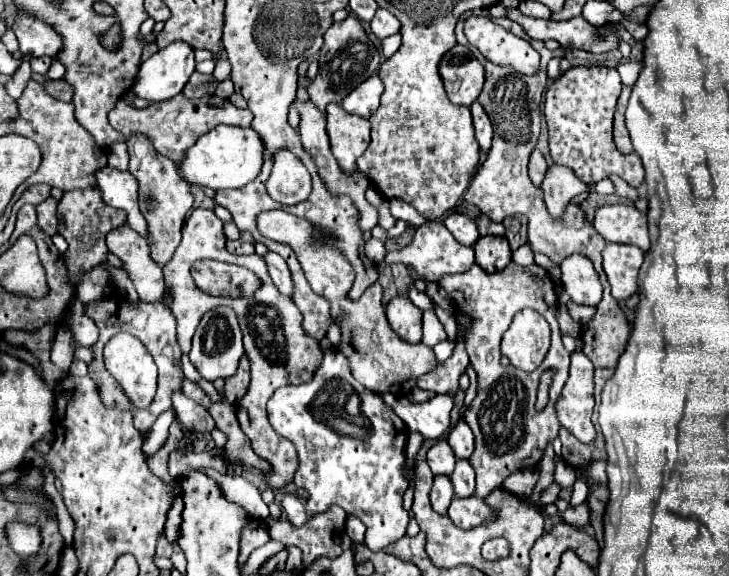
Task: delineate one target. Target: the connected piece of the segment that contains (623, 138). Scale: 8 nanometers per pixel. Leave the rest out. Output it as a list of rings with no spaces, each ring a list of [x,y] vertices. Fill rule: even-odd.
[[[623,87],[619,101],[617,101],[617,109],[615,109],[615,145],[621,153],[633,151],[633,145],[629,141],[629,133],[627,133],[627,127],[625,127],[625,109],[627,109],[629,93],[631,93],[631,87]]]

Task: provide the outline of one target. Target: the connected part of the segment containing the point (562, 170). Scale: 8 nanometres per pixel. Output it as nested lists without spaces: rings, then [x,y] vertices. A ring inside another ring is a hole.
[[[551,165],[547,169],[545,179],[541,183],[541,189],[545,193],[545,205],[553,217],[561,217],[567,203],[575,195],[579,195],[583,191],[591,191],[589,185],[579,181],[573,175],[573,171],[569,167],[563,167],[563,165]]]

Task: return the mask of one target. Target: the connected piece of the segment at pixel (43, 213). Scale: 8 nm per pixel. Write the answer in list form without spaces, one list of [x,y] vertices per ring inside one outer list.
[[[49,197],[43,203],[37,205],[37,227],[47,233],[47,235],[55,235],[57,227],[59,227],[59,217],[57,217],[57,199]]]

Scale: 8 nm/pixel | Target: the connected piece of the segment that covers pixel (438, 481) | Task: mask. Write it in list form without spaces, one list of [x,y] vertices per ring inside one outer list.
[[[437,475],[433,481],[433,489],[431,489],[431,507],[439,515],[447,515],[447,509],[449,509],[449,503],[453,497],[455,497],[455,493],[453,493],[451,479],[445,475]]]

